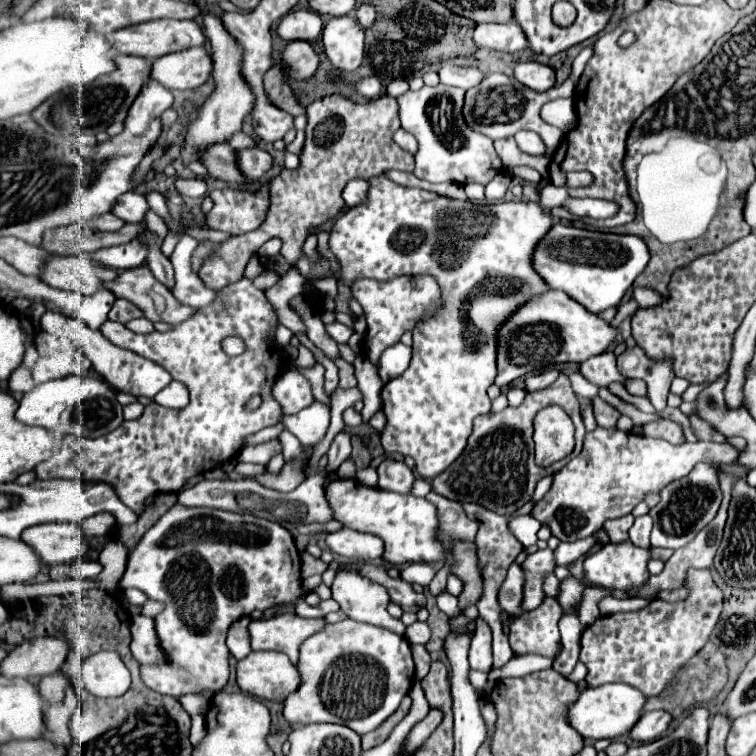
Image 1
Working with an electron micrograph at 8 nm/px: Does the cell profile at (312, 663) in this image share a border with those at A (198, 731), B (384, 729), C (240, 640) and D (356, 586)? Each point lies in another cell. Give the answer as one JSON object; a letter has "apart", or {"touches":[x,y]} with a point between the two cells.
{"A":"apart","B":{"touches":[385,719]},"C":"apart","D":{"touches":[376,625]}}

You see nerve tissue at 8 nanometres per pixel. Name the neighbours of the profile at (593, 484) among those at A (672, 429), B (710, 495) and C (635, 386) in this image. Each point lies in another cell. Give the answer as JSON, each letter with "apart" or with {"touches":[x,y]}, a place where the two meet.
{"A":{"touches":[663,439]},"B":{"touches":[689,473]},"C":"apart"}

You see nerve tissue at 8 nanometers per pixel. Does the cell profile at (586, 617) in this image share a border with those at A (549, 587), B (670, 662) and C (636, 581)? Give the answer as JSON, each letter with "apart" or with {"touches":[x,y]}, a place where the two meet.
{"A":"apart","B":{"touches":[593,621]},"C":{"touches":[605,587]}}

